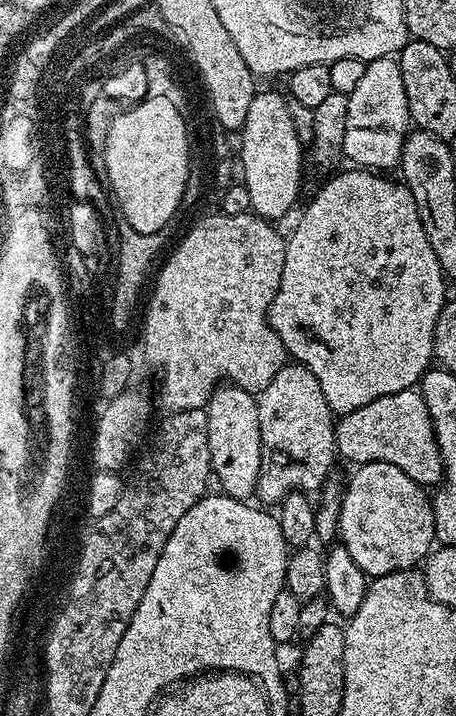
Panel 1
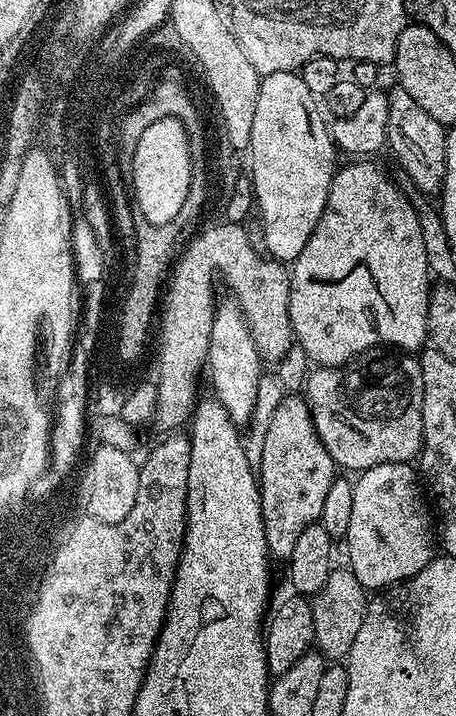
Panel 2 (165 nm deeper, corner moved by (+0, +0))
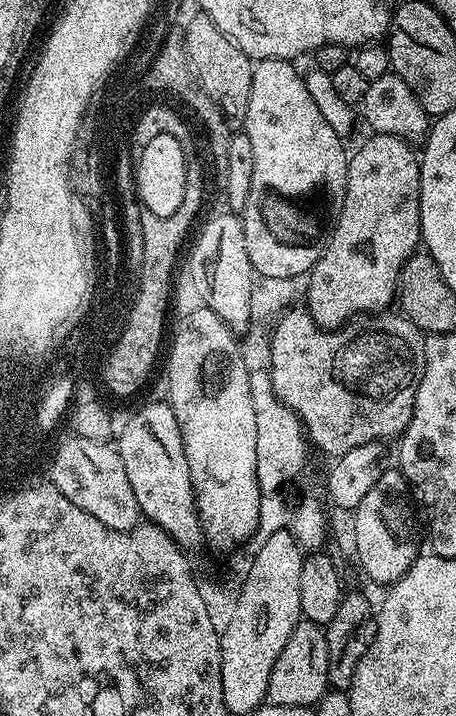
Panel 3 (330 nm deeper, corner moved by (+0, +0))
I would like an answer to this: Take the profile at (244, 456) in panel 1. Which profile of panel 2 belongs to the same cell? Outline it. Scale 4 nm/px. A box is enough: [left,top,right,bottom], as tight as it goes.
[206,299,262,426]

